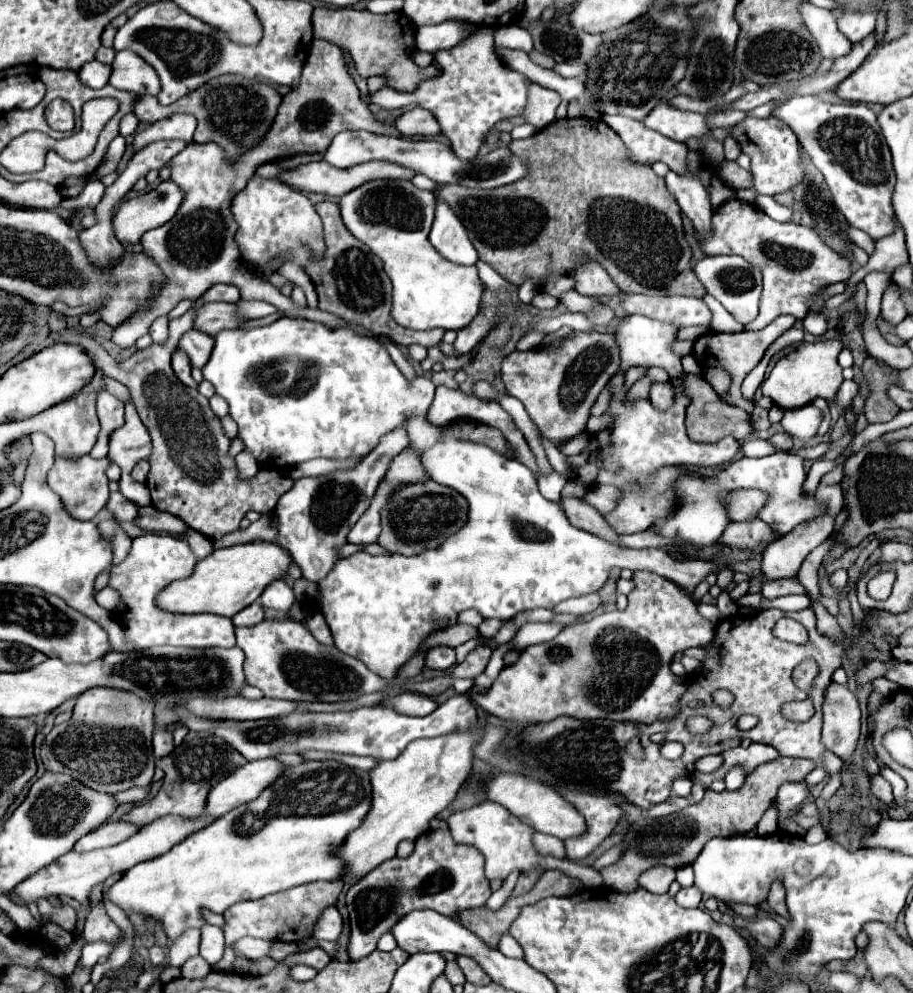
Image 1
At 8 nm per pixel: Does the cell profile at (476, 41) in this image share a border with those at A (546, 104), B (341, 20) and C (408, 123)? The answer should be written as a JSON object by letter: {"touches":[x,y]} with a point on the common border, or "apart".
{"A":{"touches":[527,98]},"B":{"touches":[418,83]},"C":{"touches":[431,115]}}

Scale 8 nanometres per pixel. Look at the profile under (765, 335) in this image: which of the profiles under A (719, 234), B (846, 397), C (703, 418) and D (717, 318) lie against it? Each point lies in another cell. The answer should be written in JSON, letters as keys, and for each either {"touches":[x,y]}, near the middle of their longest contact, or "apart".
{"A":{"touches":[772,321]},"B":"apart","C":{"touches":[734,406]},"D":{"touches":[727,332]}}

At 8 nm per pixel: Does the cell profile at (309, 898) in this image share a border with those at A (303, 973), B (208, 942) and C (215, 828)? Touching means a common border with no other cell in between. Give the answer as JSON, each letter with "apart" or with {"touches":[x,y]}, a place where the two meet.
{"A":"apart","B":{"touches":[224,937]},"C":{"touches":[282,890]}}

